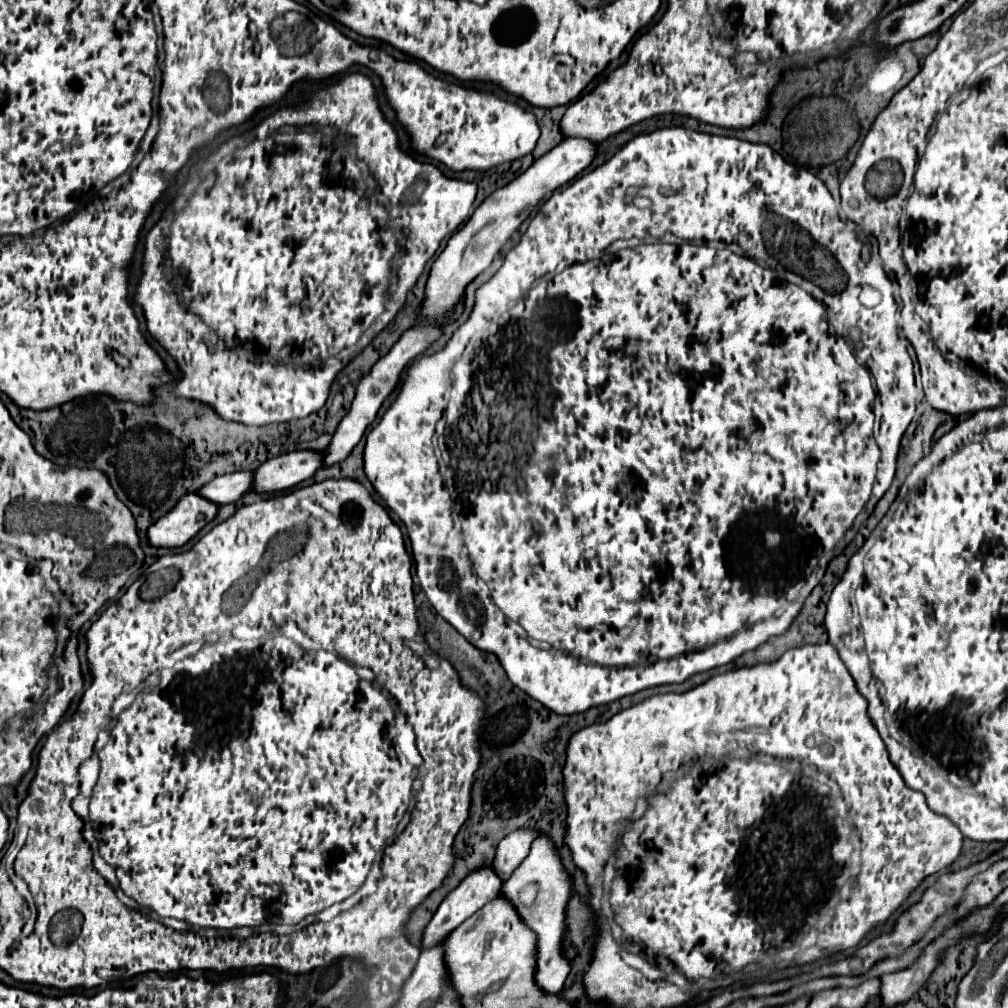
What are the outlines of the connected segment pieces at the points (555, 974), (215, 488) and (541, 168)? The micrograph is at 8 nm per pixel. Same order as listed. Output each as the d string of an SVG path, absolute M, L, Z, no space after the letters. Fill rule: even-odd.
M536 839L536 843L532 843L530 855L512 873L512 877L504 881L500 889L502 895L506 895L514 903L524 923L538 933L536 983L548 993L558 993L564 985L564 979L568 977L568 959L560 955L560 935L564 935L564 911L570 901L572 887L572 877L566 873L562 865L560 851L552 847L552 839Z
M238 471L212 479L212 483L206 483L198 493L218 505L226 505L238 501L246 491L252 489L252 485L254 471Z
M566 139L560 145L556 145L550 153L536 159L514 181L510 181L502 189L496 189L492 195L488 195L480 203L480 207L476 207L468 223L448 239L446 249L434 261L430 279L426 285L426 299L422 305L424 311L420 317L426 317L430 321L444 319L444 315L452 311L452 307L456 305L456 299L464 293L468 283L492 263L494 255L504 247L508 237L522 225L522 221L532 213L532 209L548 193L556 191L560 185L574 179L584 167L588 167L594 155L596 155L594 143L584 141L584 139Z

